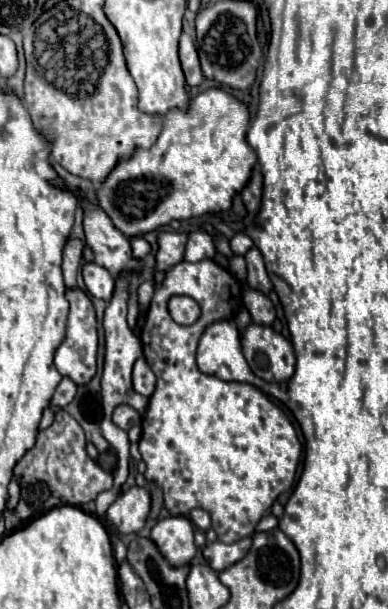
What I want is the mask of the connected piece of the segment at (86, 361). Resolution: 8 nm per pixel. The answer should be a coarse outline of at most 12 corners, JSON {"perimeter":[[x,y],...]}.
{"perimeter":[[68,290],[66,338],[54,364],[82,386],[96,374],[96,312]]}

